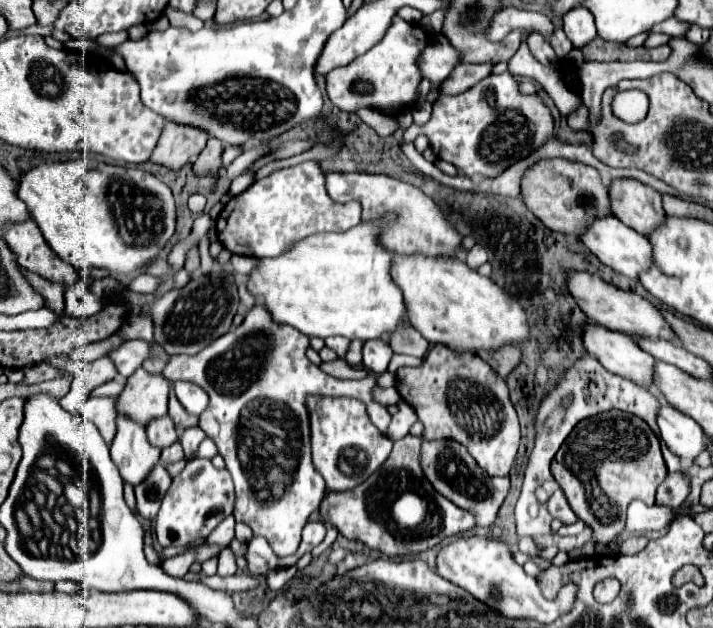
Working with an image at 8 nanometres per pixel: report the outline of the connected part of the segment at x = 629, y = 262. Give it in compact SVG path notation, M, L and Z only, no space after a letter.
M609 216L609 218L601 218L597 222L593 222L589 226L591 230L587 230L581 238L583 238L583 244L609 268L613 268L615 272L627 276L627 278L639 278L639 274L643 270L649 270L651 268L651 262L653 262L653 250L651 250L651 242L637 234L633 228L625 226L621 220L617 220L615 216Z

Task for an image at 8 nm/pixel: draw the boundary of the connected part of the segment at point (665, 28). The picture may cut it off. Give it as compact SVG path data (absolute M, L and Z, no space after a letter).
M667 18L665 22L655 24L649 32L653 32L653 34L661 32L661 34L669 34L669 36L683 36L687 28L689 28L689 24L683 24L683 22L675 20L675 18Z

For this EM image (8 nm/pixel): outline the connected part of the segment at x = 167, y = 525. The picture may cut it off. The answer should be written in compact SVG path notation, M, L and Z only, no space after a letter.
M193 458L181 474L173 478L171 488L163 496L161 510L155 518L155 536L165 546L185 546L195 538L207 538L211 530L233 512L233 482L227 470L217 470L207 458Z

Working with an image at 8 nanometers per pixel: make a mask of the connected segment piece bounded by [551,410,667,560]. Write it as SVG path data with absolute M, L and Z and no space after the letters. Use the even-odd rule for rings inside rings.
M609 410L609 412L603 412L603 414L595 414L595 416L585 418L583 422L579 422L573 428L573 432L567 436L567 440L563 442L559 452L555 454L555 458L551 462L551 472L553 472L555 480L559 482L561 490L565 492L573 512L593 530L593 542L585 544L579 550L569 552L571 560L593 556L595 544L611 542L625 528L627 506L633 500L641 500L647 506L653 506L657 486L667 478L667 466L663 462L661 448L659 448L659 438L655 436L655 432L649 428L647 422L643 422L643 418L635 418L633 414L623 414L619 410ZM597 486L601 488L601 492L607 498L593 498L593 494L597 494Z

